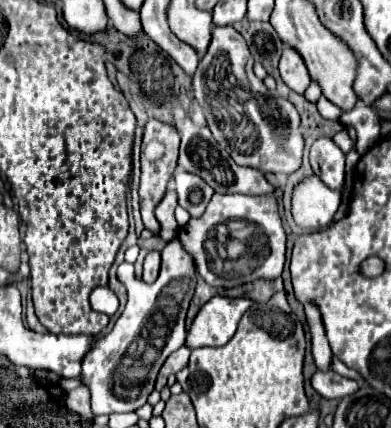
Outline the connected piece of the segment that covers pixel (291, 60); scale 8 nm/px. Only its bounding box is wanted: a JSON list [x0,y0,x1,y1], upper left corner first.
[278,46,310,94]

